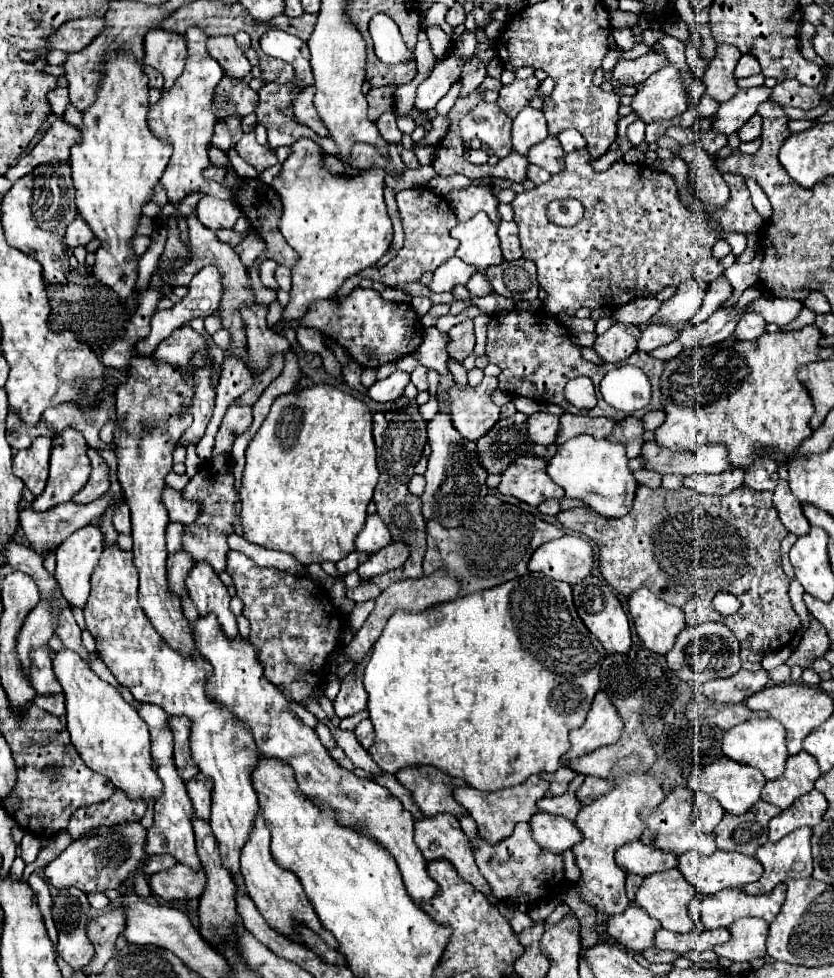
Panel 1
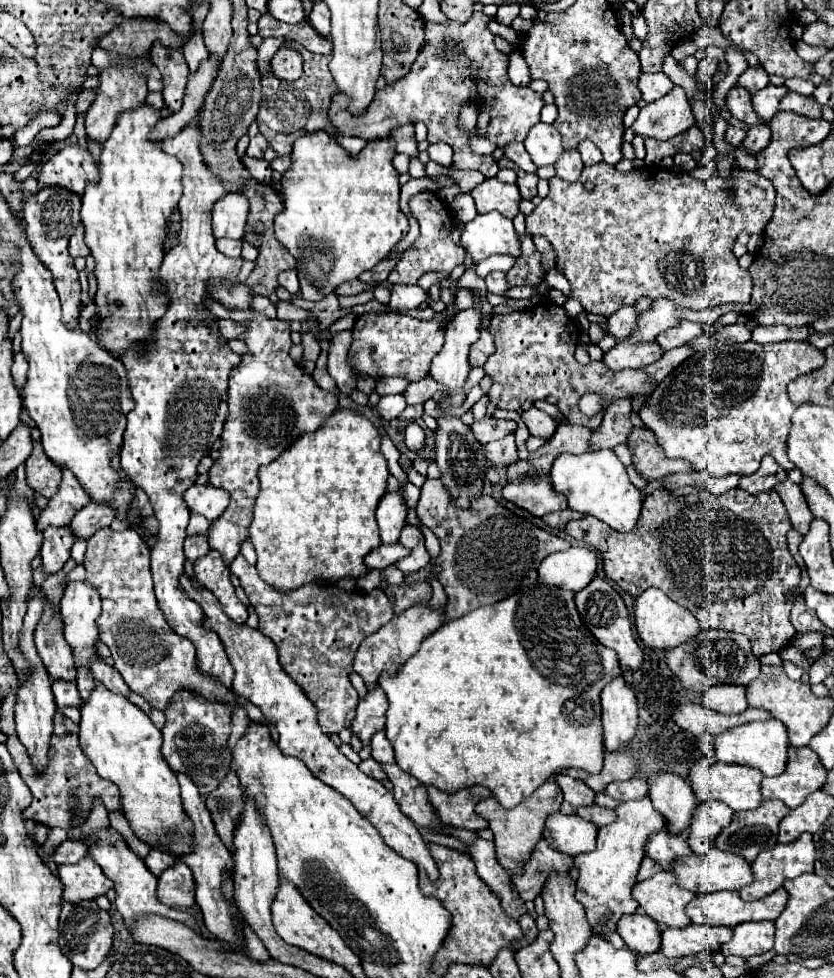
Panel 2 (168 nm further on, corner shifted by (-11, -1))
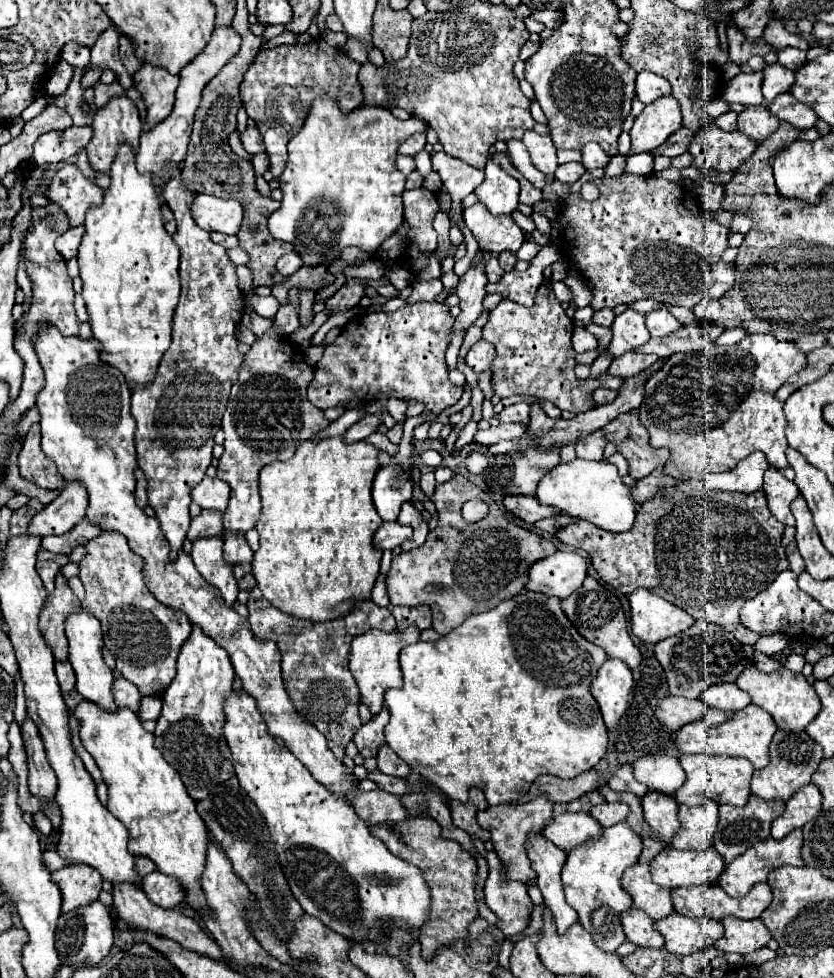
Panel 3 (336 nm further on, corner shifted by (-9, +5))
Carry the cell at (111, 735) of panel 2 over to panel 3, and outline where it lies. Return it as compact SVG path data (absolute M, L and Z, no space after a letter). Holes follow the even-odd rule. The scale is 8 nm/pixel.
M81 701L73 709L73 715L79 721L83 747L93 755L107 783L107 809L129 831L129 853L151 859L157 871L175 877L185 891L187 905L205 915L207 899L199 887L199 879L207 861L209 833L179 773L167 765L161 751L155 749L153 733L147 733L141 719L127 709L107 713L95 703Z

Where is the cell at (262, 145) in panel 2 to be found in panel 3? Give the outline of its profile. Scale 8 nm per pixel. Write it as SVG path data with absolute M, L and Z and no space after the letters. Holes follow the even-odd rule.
M247 127L243 133L241 133L241 143L245 147L245 151L249 155L257 155L257 153L263 153L265 151L265 145L263 145L263 137L261 133L255 129L255 127Z

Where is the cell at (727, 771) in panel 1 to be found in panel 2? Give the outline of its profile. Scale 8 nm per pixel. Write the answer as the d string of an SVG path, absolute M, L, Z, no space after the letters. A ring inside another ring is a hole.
M703 757L689 771L689 781L691 781L691 787L693 787L699 801L717 799L717 801L727 803L733 811L757 809L763 803L763 795L761 795L763 777L765 775L759 769L745 767L745 765L733 765L733 763L721 763L721 761L717 763L717 761L709 761L707 757Z

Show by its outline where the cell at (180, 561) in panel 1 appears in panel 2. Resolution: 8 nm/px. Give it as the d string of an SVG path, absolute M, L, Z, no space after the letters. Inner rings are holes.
M193 535L185 539L185 557L189 561L197 561L199 557L205 557L205 553L209 553L209 545L205 541L205 535Z

